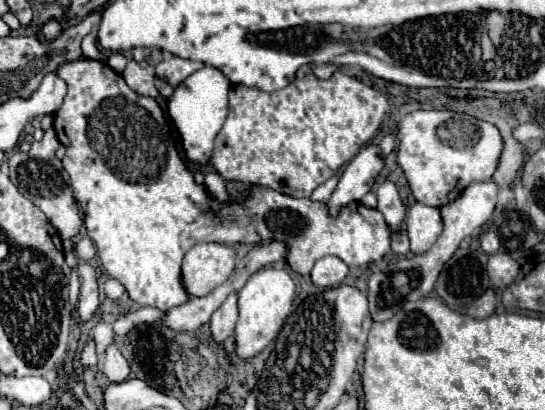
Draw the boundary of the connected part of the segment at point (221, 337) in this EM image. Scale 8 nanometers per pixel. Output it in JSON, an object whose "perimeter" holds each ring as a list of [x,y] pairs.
{"perimeter":[[[237,292],[229,294],[227,300],[213,312],[211,316],[211,334],[217,342],[225,342],[229,336],[233,336],[235,332],[235,324],[239,318],[239,310],[237,310]]]}

